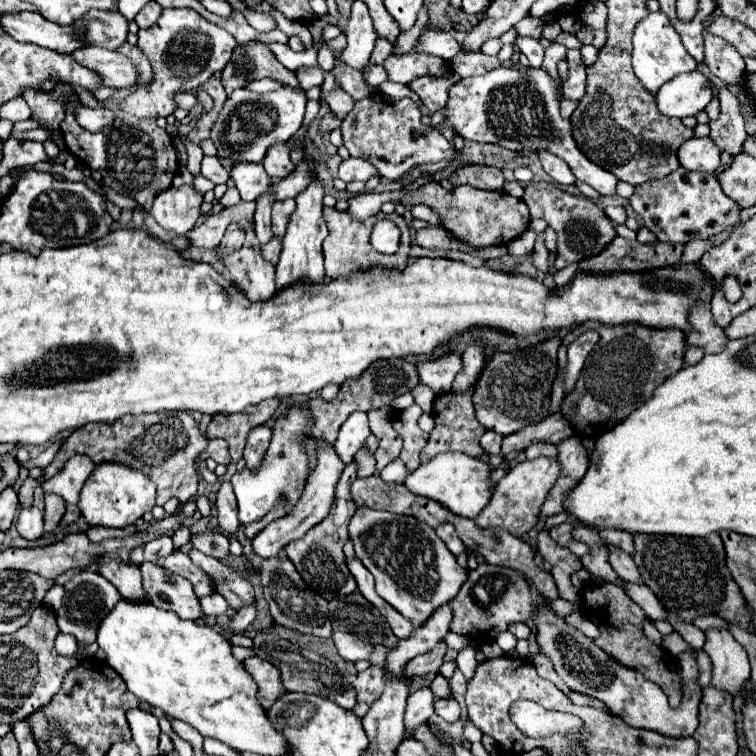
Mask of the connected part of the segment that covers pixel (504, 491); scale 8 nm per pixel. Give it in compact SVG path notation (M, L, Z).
M539 457L539 459L527 459L523 463L517 463L509 473L495 485L495 493L489 501L489 505L475 517L475 523L479 527L505 527L511 535L523 537L527 535L539 521L541 505L545 503L545 497L549 495L551 487L555 485L559 477L559 463L555 459Z

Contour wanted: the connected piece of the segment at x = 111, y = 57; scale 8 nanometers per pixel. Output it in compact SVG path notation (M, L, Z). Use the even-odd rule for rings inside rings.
M83 47L71 53L71 57L83 67L91 69L99 75L105 87L133 87L137 83L135 65L121 53L99 49L99 47Z

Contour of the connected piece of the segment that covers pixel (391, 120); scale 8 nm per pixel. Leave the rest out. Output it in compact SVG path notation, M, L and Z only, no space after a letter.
M375 93L363 101L357 101L351 113L343 119L341 135L351 157L367 159L379 169L381 177L391 181L399 179L415 165L451 161L459 155L437 129L421 123L421 111L409 97L395 101L385 93Z

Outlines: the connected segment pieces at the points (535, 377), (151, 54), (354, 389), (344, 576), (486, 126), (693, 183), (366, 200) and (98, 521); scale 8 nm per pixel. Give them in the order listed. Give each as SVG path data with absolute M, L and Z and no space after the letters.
M553 335L537 345L507 351L497 355L497 363L489 363L473 393L473 403L477 411L477 419L485 429L491 429L499 435L511 435L527 425L539 423L547 417L549 401L551 401L551 385L555 381L557 371L557 347L561 345L561 337Z
M165 9L155 25L139 29L137 47L147 55L153 77L145 87L137 87L123 103L121 109L135 117L169 117L175 111L173 93L177 89L197 89L213 73L223 71L237 47L237 41L225 29L209 23L193 9Z
M391 357L391 359L379 359L375 363L371 363L363 373L361 377L357 379L347 379L337 397L333 401L325 401L321 397L315 397L315 399L309 399L307 401L307 409L309 409L309 415L311 415L311 437L317 437L317 439L323 439L327 443L333 443L337 439L337 431L339 427L343 425L343 421L353 413L353 411L369 411L369 409L375 409L375 407L383 407L383 405L389 405L389 401L395 397L395 395L401 395L409 389L413 389L415 385L419 383L419 375L417 375L417 369L415 365L407 363L405 359L401 357Z
M351 463L341 473L329 515L321 523L311 527L303 539L291 541L291 545L285 547L287 557L293 561L299 575L303 577L303 581L307 581L307 585L311 589L315 589L327 601L331 601L335 597L345 597L347 593L353 593L357 589L355 579L351 577L347 563L345 563L345 555L343 555L343 545L347 543L347 525L349 525L353 513L357 511L355 503L351 501L351 493L349 493L349 487L355 479L357 479L357 463Z
M497 67L481 77L467 77L449 89L449 101L445 107L445 127L453 129L463 139L475 143L497 143L517 155L549 151L571 167L573 175L591 185L601 195L615 195L617 177L591 163L577 147L573 139L571 119L563 119L559 113L561 85L543 69L527 67L525 71L513 67Z
M679 169L663 179L647 181L635 187L629 199L633 211L643 217L645 227L663 243L689 243L693 239L709 239L727 227L739 223L739 205L731 201L713 173L699 173Z
M429 183L423 185L421 189L407 193L405 189L401 191L387 191L387 193L359 193L355 197L349 199L349 213L353 217L359 219L367 219L373 217L375 213L381 211L381 205L385 201L393 201L393 203L403 203L403 205L417 205L423 203L427 207L431 207L433 211L437 211L441 215L443 227L453 233L457 239L473 245L473 247L491 247L491 245L503 245L513 241L515 237L519 237L523 231L527 231L529 227L529 213L527 213L527 205L521 199L515 199L507 193L499 193L499 191L481 191L475 187L455 187L455 191L447 191L443 189L439 183Z
M105 461L99 463L85 481L79 493L77 507L89 527L127 527L133 525L145 511L151 511L155 507L155 485L139 469L131 469L123 463Z

